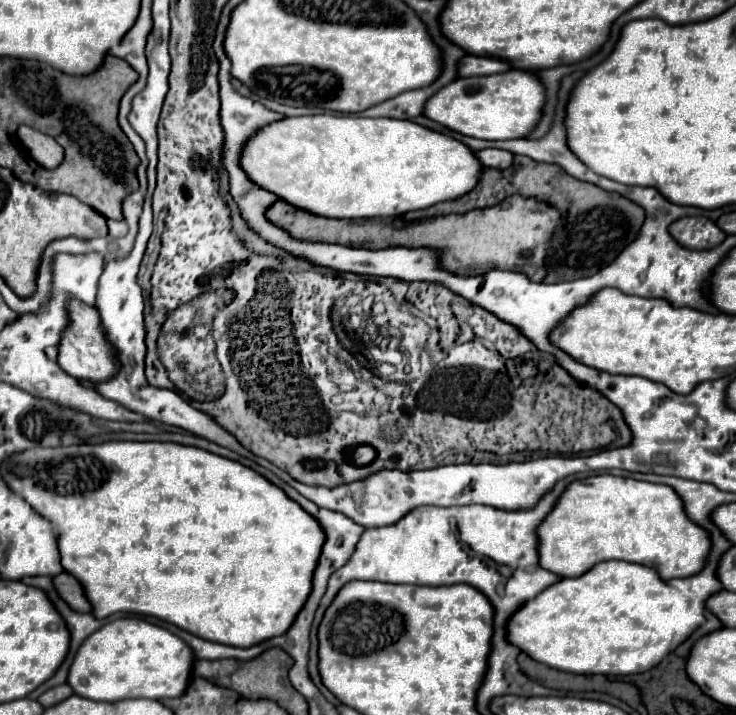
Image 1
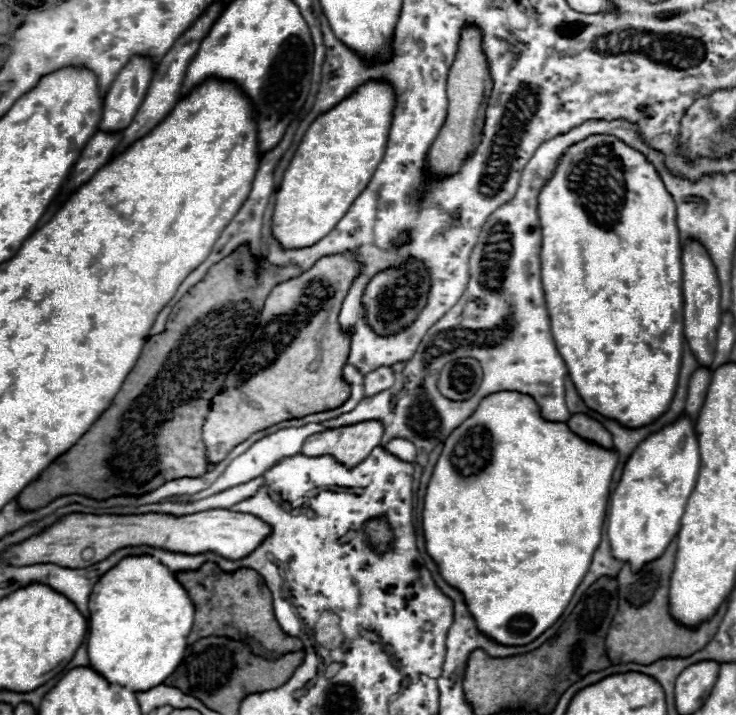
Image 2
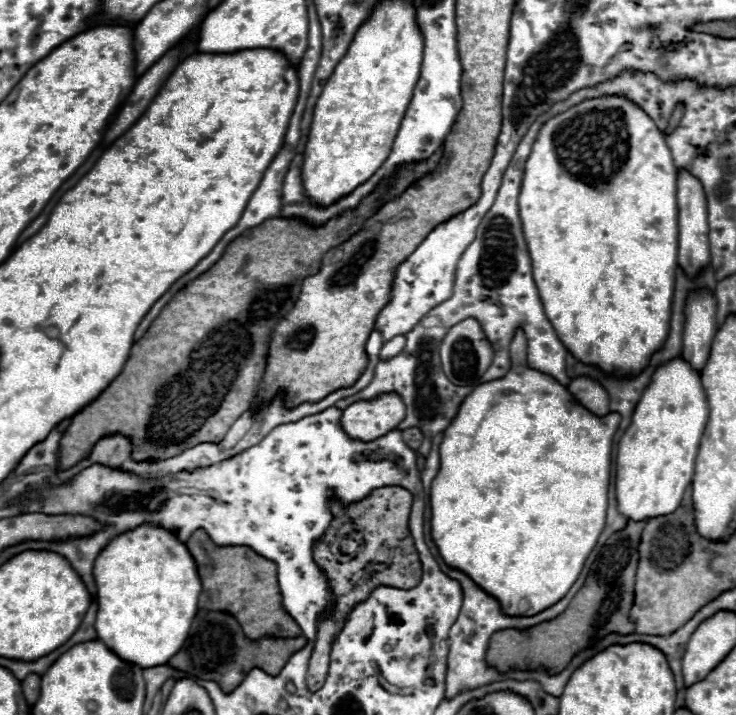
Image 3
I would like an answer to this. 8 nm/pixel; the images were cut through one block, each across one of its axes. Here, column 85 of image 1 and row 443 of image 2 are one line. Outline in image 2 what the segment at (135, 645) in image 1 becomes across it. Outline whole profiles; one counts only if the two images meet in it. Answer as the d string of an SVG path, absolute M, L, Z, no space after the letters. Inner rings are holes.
M686 414L638 444L624 466L608 508L608 538L616 560L628 562L632 572L640 572L646 562L664 554L680 530L680 520L688 496L694 490L698 468L698 440Z

